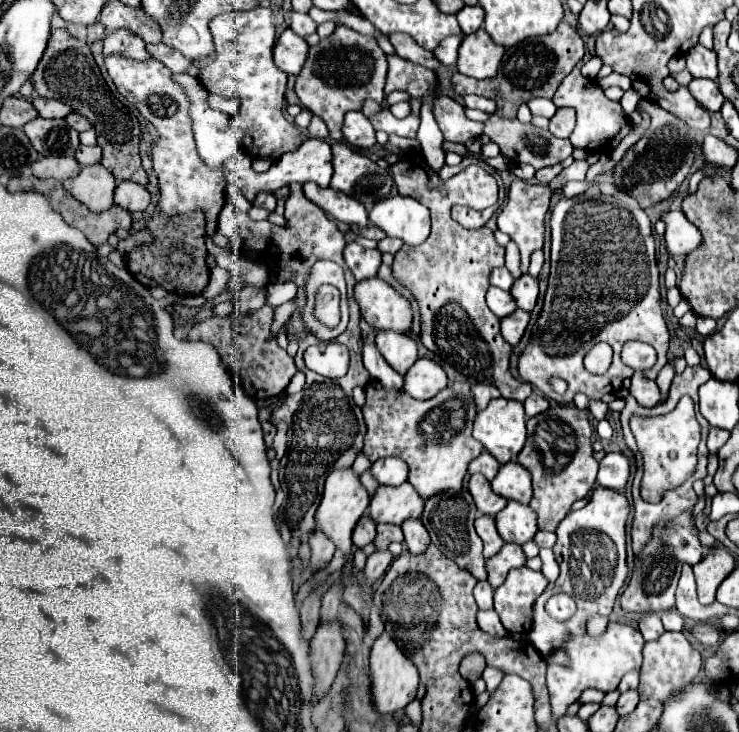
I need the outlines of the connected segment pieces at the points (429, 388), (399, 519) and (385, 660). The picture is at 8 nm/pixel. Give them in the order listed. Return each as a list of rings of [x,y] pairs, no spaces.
[[[418,359],[404,375],[404,391],[414,399],[432,399],[448,385],[444,369],[432,359]]]
[[[410,483],[400,487],[378,487],[368,505],[368,517],[374,523],[402,525],[406,519],[418,519],[422,515],[424,501]]]
[[[382,633],[372,645],[370,677],[372,677],[372,705],[376,705],[378,713],[398,713],[416,697],[418,671],[414,663],[404,653],[400,653],[398,645],[386,633]]]

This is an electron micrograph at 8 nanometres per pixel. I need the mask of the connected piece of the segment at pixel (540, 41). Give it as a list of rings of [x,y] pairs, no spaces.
[[[564,21],[550,35],[532,37],[514,47],[508,47],[502,57],[498,75],[488,79],[490,91],[494,91],[498,97],[498,99],[492,99],[496,103],[496,115],[516,117],[516,111],[522,103],[526,103],[534,97],[550,99],[556,93],[556,89],[560,87],[562,79],[572,71],[572,67],[582,57],[584,57],[584,41],[578,35],[578,31]]]

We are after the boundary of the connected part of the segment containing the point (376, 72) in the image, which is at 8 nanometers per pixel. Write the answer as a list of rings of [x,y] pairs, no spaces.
[[[338,25],[330,37],[322,39],[316,47],[310,47],[306,65],[296,79],[296,95],[306,109],[324,119],[330,137],[342,139],[342,121],[346,111],[360,111],[364,99],[374,99],[378,103],[384,101],[386,71],[386,53],[378,47],[374,37]]]

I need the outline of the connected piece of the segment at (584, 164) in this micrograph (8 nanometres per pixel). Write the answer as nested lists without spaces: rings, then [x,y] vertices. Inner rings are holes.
[[[580,159],[580,161],[574,161],[568,169],[564,169],[552,183],[550,183],[550,189],[556,191],[556,189],[562,189],[568,181],[584,181],[586,177],[586,171],[588,171],[590,163],[588,159]]]

